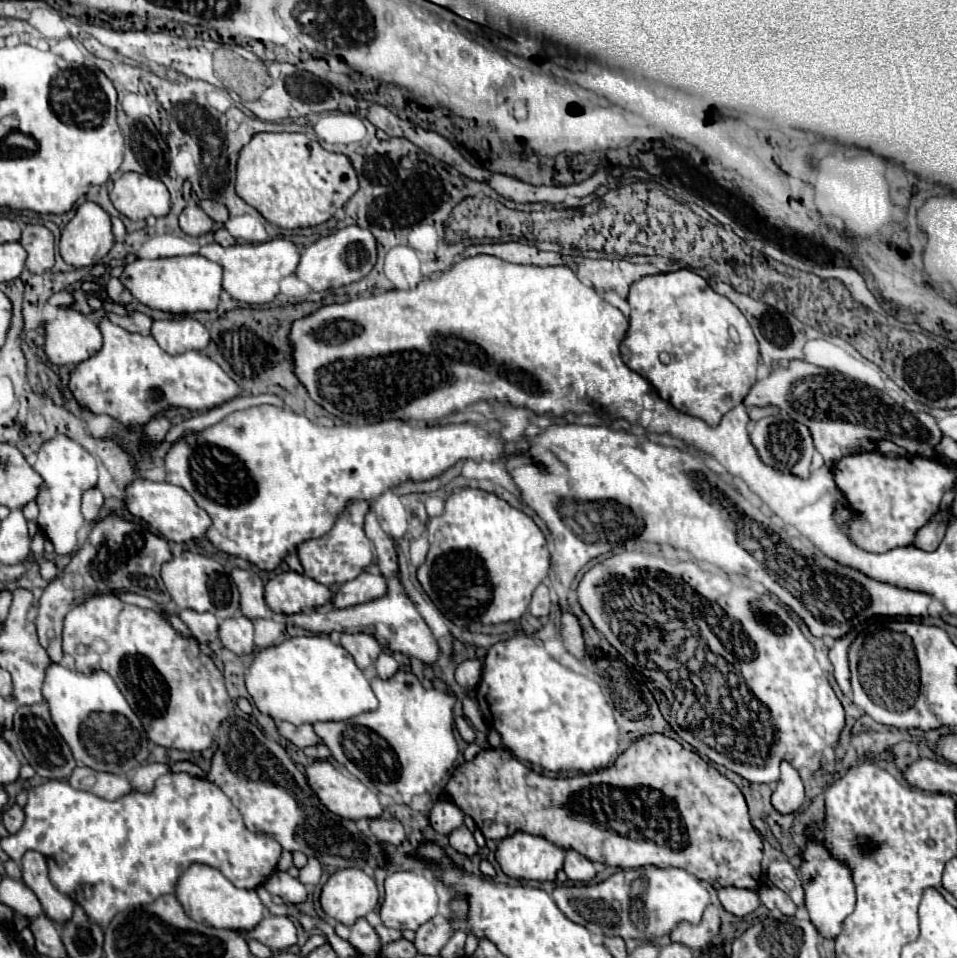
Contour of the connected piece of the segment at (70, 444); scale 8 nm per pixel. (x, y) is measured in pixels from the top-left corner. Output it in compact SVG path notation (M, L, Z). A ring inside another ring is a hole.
M54 438L42 446L38 452L38 460L34 464L34 470L44 480L44 490L40 490L36 502L40 508L38 514L38 528L42 534L48 536L48 540L54 544L56 554L72 554L78 546L78 532L84 526L84 516L80 512L80 500L82 494L96 486L98 482L98 466L96 460L80 448L70 438Z

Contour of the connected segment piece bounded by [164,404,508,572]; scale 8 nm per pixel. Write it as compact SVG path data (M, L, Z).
M262 404L262 406L252 406L246 410L238 410L228 414L226 418L222 418L218 424L206 428L202 434L186 434L182 436L166 454L164 460L164 468L166 468L166 482L168 484L176 484L182 486L192 498L194 502L208 512L208 516L212 518L212 526L206 532L206 538L222 552L230 554L230 556L238 556L242 560L248 560L250 564L254 564L260 570L272 572L276 570L288 554L296 552L300 544L304 544L306 540L314 540L320 538L322 534L326 534L332 524L336 522L338 514L344 510L346 502L352 500L368 500L374 502L382 492L386 492L392 486L398 486L406 480L428 480L434 476L440 476L444 470L448 470L450 466L454 466L458 460L490 460L490 462L498 462L502 458L506 458L508 450L504 444L498 442L498 438L494 434L488 434L486 430L474 426L474 424L448 424L448 426L424 426L424 424L416 424L416 422L378 422L378 424L364 424L364 426L332 426L332 428L324 428L318 424L312 424L306 416L294 414L286 408L278 408L278 406L270 406L270 404Z

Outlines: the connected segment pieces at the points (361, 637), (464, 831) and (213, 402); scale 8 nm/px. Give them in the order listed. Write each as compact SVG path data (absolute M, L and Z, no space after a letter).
M340 634L340 646L352 654L360 670L370 670L382 652L376 638L368 634Z
M462 824L462 826L458 826L456 830L452 830L452 832L450 832L450 836L448 836L448 840L450 840L450 846L452 846L456 852L460 852L460 854L474 856L474 854L478 852L476 840L474 840L472 832L470 832L464 824Z
M102 318L96 322L104 338L102 350L70 370L68 388L78 406L96 416L110 416L128 428L146 424L166 408L210 410L238 394L238 384L210 358L200 352L180 356L166 354L152 336L128 332Z

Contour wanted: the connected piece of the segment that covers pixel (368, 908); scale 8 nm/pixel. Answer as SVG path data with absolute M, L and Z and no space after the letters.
M338 870L324 884L320 904L330 918L342 924L354 924L378 906L378 888L364 870Z

